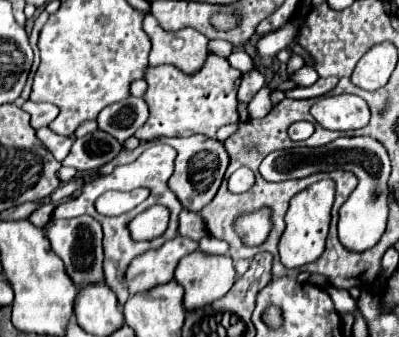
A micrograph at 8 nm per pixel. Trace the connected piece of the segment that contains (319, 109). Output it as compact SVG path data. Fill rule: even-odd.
M357 95L323 97L311 107L315 121L331 131L359 129L369 121L369 107Z

